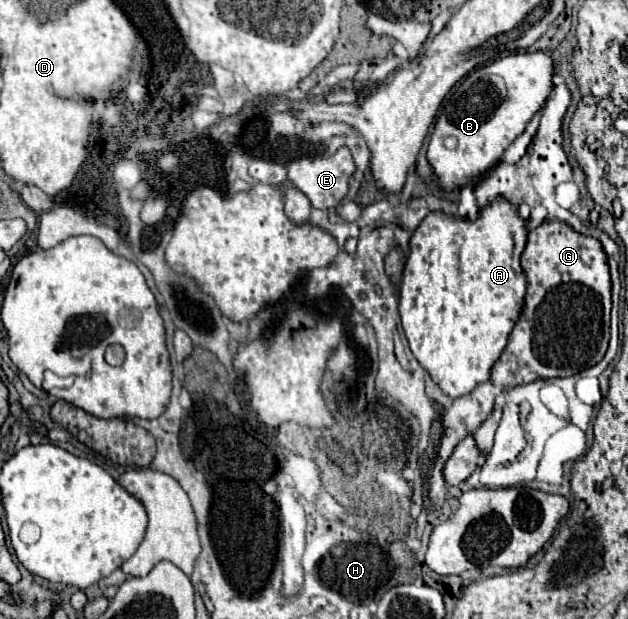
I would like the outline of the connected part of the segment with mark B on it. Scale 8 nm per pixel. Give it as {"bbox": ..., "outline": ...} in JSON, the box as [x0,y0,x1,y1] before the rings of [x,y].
{"bbox":[428,51,556,191],"outline":[[[534,51],[534,53],[516,53],[516,55],[506,55],[500,57],[498,61],[474,69],[464,81],[462,85],[458,85],[450,97],[448,103],[444,103],[436,127],[432,131],[430,137],[430,145],[428,145],[428,161],[434,169],[434,175],[438,177],[438,183],[446,189],[452,191],[456,187],[464,187],[470,181],[478,181],[500,157],[502,153],[514,143],[514,139],[518,135],[524,133],[526,123],[534,117],[534,113],[544,105],[544,101],[548,99],[554,83],[556,69],[554,69],[554,59],[550,51]]]}

